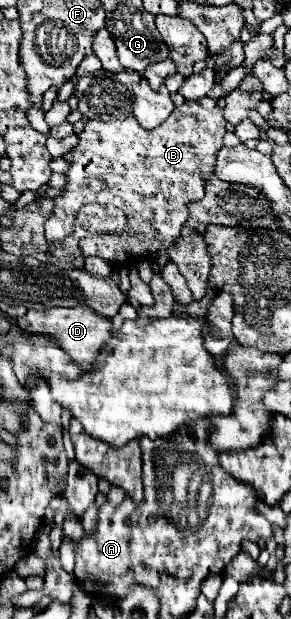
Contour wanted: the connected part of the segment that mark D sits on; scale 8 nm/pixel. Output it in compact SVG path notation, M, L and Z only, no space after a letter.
M29 308L24 316L16 319L17 326L27 334L41 334L53 338L77 364L93 364L99 356L107 338L111 338L111 322L89 308L47 308L35 310Z

